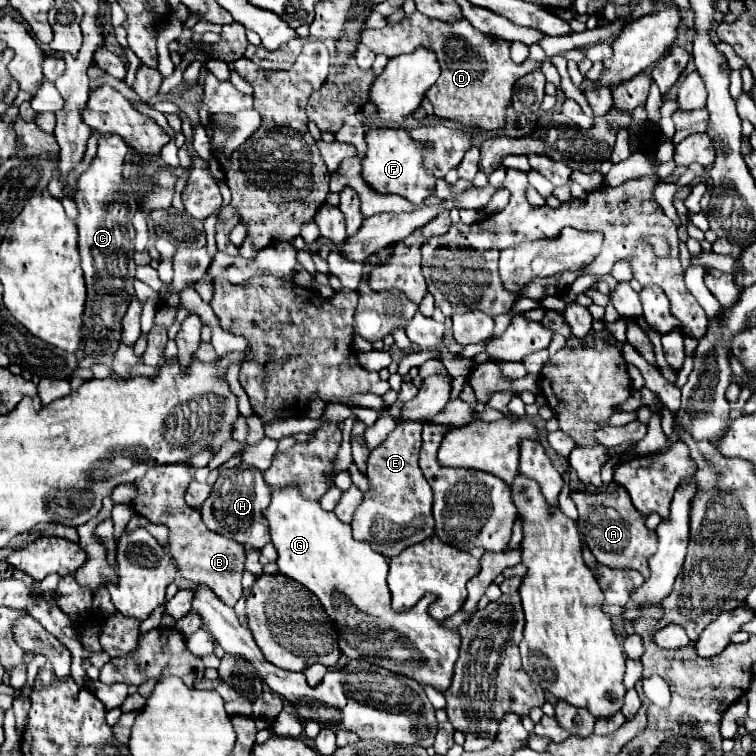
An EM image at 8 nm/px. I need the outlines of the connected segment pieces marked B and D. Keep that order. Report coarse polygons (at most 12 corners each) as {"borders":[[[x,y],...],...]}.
{"borders":[[[181,464],[135,482],[137,514],[169,528],[179,574],[235,606],[245,548],[205,528]],[[415,12],[365,30],[375,54],[417,46],[441,62],[441,118],[495,130],[519,76],[509,42]]]}

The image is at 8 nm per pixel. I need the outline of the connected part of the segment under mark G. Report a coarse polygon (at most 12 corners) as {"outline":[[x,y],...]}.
{"outline":[[299,484],[263,516],[279,572],[319,596],[349,642],[347,608],[393,612],[387,558]]}

